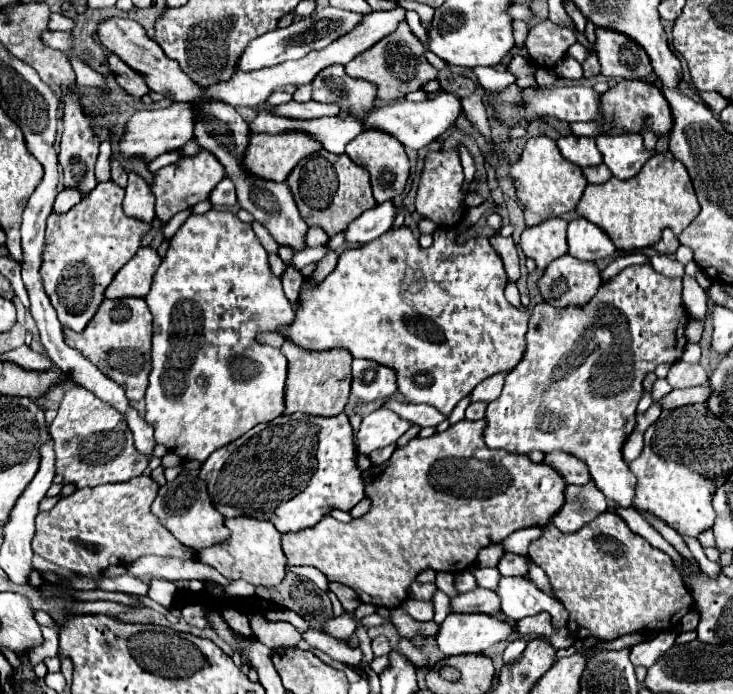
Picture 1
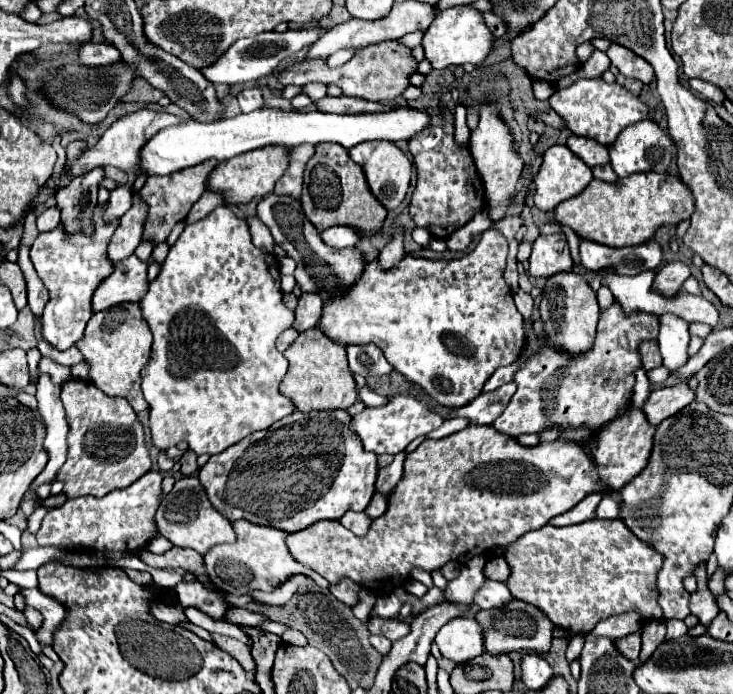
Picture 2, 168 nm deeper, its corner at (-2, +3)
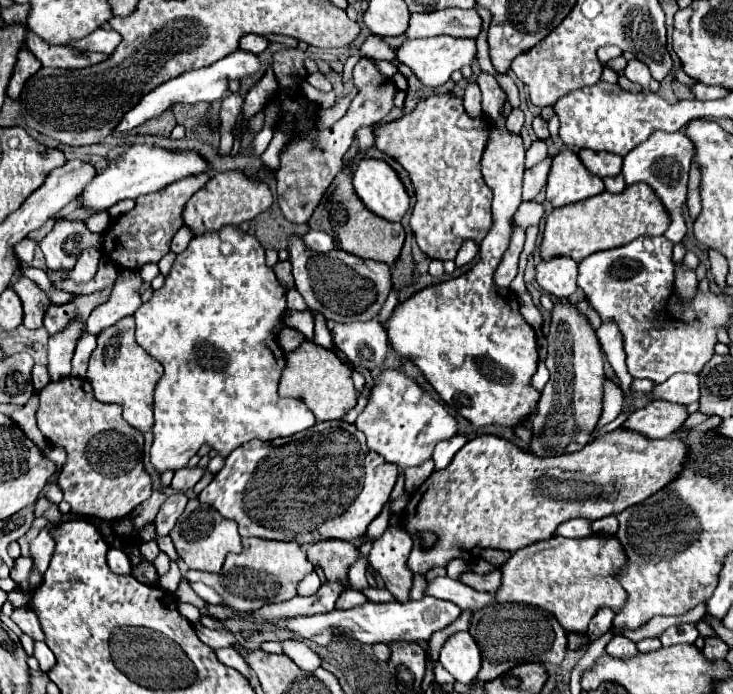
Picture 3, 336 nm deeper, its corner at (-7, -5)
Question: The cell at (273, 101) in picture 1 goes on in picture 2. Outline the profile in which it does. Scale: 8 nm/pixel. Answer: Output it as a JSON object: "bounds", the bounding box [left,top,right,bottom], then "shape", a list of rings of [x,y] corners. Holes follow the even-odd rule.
{"bounds":[236,88,263,113],"shape":[[[259,88],[244,89],[236,98],[243,113],[249,113],[263,106],[263,97]]]}

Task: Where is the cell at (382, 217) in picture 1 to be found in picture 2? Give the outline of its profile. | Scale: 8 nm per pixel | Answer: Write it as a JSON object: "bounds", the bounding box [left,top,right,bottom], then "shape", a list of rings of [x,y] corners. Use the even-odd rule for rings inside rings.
{"bounds":[321,225,363,249],"shape":[[[341,225],[341,227],[329,227],[325,231],[321,231],[321,237],[327,245],[337,247],[337,249],[345,249],[345,247],[355,247],[363,235],[349,225]]]}

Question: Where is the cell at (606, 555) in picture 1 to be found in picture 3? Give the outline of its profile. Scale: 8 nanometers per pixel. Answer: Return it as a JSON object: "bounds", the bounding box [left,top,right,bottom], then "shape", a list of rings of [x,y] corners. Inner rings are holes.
{"bounds":[494,535,626,633],"shape":[[[554,535],[548,541],[518,549],[500,569],[502,583],[494,593],[498,603],[532,603],[556,615],[566,631],[586,633],[590,619],[600,607],[620,611],[626,601],[624,589],[616,585],[616,569],[624,567],[624,551],[616,537],[590,535],[584,539],[566,539]]]}

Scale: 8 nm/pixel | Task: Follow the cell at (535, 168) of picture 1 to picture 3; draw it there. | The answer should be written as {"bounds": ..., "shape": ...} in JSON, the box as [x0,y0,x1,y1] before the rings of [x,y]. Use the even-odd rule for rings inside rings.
{"bounds":[546,149,606,207],"shape":[[[562,149],[554,159],[546,183],[546,199],[554,207],[576,203],[602,193],[606,187],[600,177],[590,173],[576,151]]]}

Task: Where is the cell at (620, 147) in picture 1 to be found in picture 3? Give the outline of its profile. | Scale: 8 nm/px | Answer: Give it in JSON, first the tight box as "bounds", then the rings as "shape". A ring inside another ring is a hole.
{"bounds":[622,133,694,243],"shape":[[[652,133],[648,141],[636,145],[626,157],[624,157],[624,167],[622,175],[626,179],[626,185],[632,183],[648,183],[652,191],[660,197],[666,209],[672,209],[670,215],[670,225],[664,233],[666,239],[672,243],[680,243],[686,235],[686,219],[682,215],[682,207],[686,203],[686,193],[688,193],[688,171],[690,171],[690,159],[694,155],[694,145],[692,141],[682,133]]]}

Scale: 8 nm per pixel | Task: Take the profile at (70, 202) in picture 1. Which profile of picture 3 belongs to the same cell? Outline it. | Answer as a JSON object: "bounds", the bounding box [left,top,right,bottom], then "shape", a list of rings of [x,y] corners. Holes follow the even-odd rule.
{"bounds":[14,239,36,265],"shape":[[[22,239],[16,247],[14,247],[14,253],[18,257],[18,263],[24,265],[24,263],[30,263],[32,257],[34,257],[34,249],[36,249],[36,243],[32,239]]]}

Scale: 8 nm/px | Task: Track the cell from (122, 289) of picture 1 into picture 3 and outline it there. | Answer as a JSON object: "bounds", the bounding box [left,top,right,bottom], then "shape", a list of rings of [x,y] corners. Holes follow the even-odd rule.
{"bounds":[86,273,142,335],"shape":[[[118,273],[110,299],[90,313],[86,321],[86,331],[92,335],[98,335],[106,327],[120,321],[122,317],[134,315],[136,309],[142,305],[140,287],[142,287],[142,281],[138,273]]]}

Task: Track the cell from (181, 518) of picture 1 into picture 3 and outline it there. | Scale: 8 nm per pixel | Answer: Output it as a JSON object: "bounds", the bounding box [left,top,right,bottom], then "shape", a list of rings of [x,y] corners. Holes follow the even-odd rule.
{"bounds":[170,499,242,573],"shape":[[[190,499],[188,501],[188,505],[186,505],[184,513],[180,515],[178,523],[174,525],[170,537],[174,541],[178,557],[184,559],[184,563],[190,569],[208,571],[208,573],[220,573],[226,555],[242,551],[238,525],[234,521],[224,519],[216,509],[212,509],[210,505],[200,503],[198,499]]]}

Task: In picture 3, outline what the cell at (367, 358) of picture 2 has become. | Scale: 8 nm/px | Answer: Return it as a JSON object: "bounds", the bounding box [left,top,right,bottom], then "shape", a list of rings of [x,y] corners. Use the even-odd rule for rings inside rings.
{"bounds":[332,319,388,369],"shape":[[[372,319],[366,323],[336,323],[332,329],[334,343],[360,369],[378,369],[386,357],[388,335],[384,327]]]}

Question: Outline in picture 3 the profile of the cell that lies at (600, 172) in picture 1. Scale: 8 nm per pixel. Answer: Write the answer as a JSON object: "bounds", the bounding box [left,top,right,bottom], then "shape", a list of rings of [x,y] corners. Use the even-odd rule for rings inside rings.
{"bounds":[604,175,626,193],"shape":[[[616,175],[616,177],[606,177],[604,179],[604,185],[610,193],[622,193],[626,189],[626,183],[624,183],[624,177],[622,175]]]}

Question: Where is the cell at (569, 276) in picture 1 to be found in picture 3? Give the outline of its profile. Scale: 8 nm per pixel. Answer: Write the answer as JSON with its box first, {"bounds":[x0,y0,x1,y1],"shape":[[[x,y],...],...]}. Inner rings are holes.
{"bounds":[530,305,606,455],"shape":[[[554,305],[552,325],[548,333],[550,381],[542,389],[538,411],[532,417],[530,451],[534,455],[566,455],[580,451],[592,441],[592,431],[602,415],[602,383],[606,379],[602,351],[596,331],[574,305]]]}

